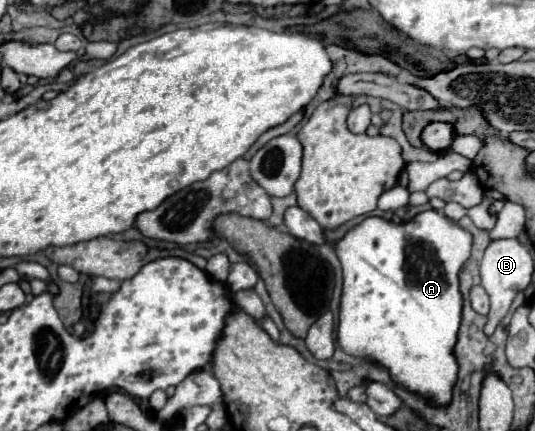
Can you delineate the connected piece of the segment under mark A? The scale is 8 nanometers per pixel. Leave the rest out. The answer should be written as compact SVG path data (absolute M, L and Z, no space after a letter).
M424 210L424 212L416 214L412 220L402 222L402 224L388 222L388 220L380 218L380 216L368 216L360 224L350 228L334 244L334 252L336 252L336 256L338 256L340 264L342 264L342 298L340 298L340 312L338 312L338 344L340 344L340 348L344 352L348 352L350 356L362 358L362 360L366 360L366 362L370 362L374 366L380 366L380 368L388 370L390 380L394 382L394 386L406 388L414 396L420 396L420 398L428 400L428 404L432 408L440 408L440 406L448 406L450 404L452 388L454 388L454 384L458 380L458 364L454 356L454 346L458 342L458 330L460 330L460 322L462 322L462 292L460 292L458 272L462 270L462 266L470 258L472 242L474 242L472 234L468 230L464 230L462 226L458 226L454 220L450 220L448 216L444 216L438 210Z

